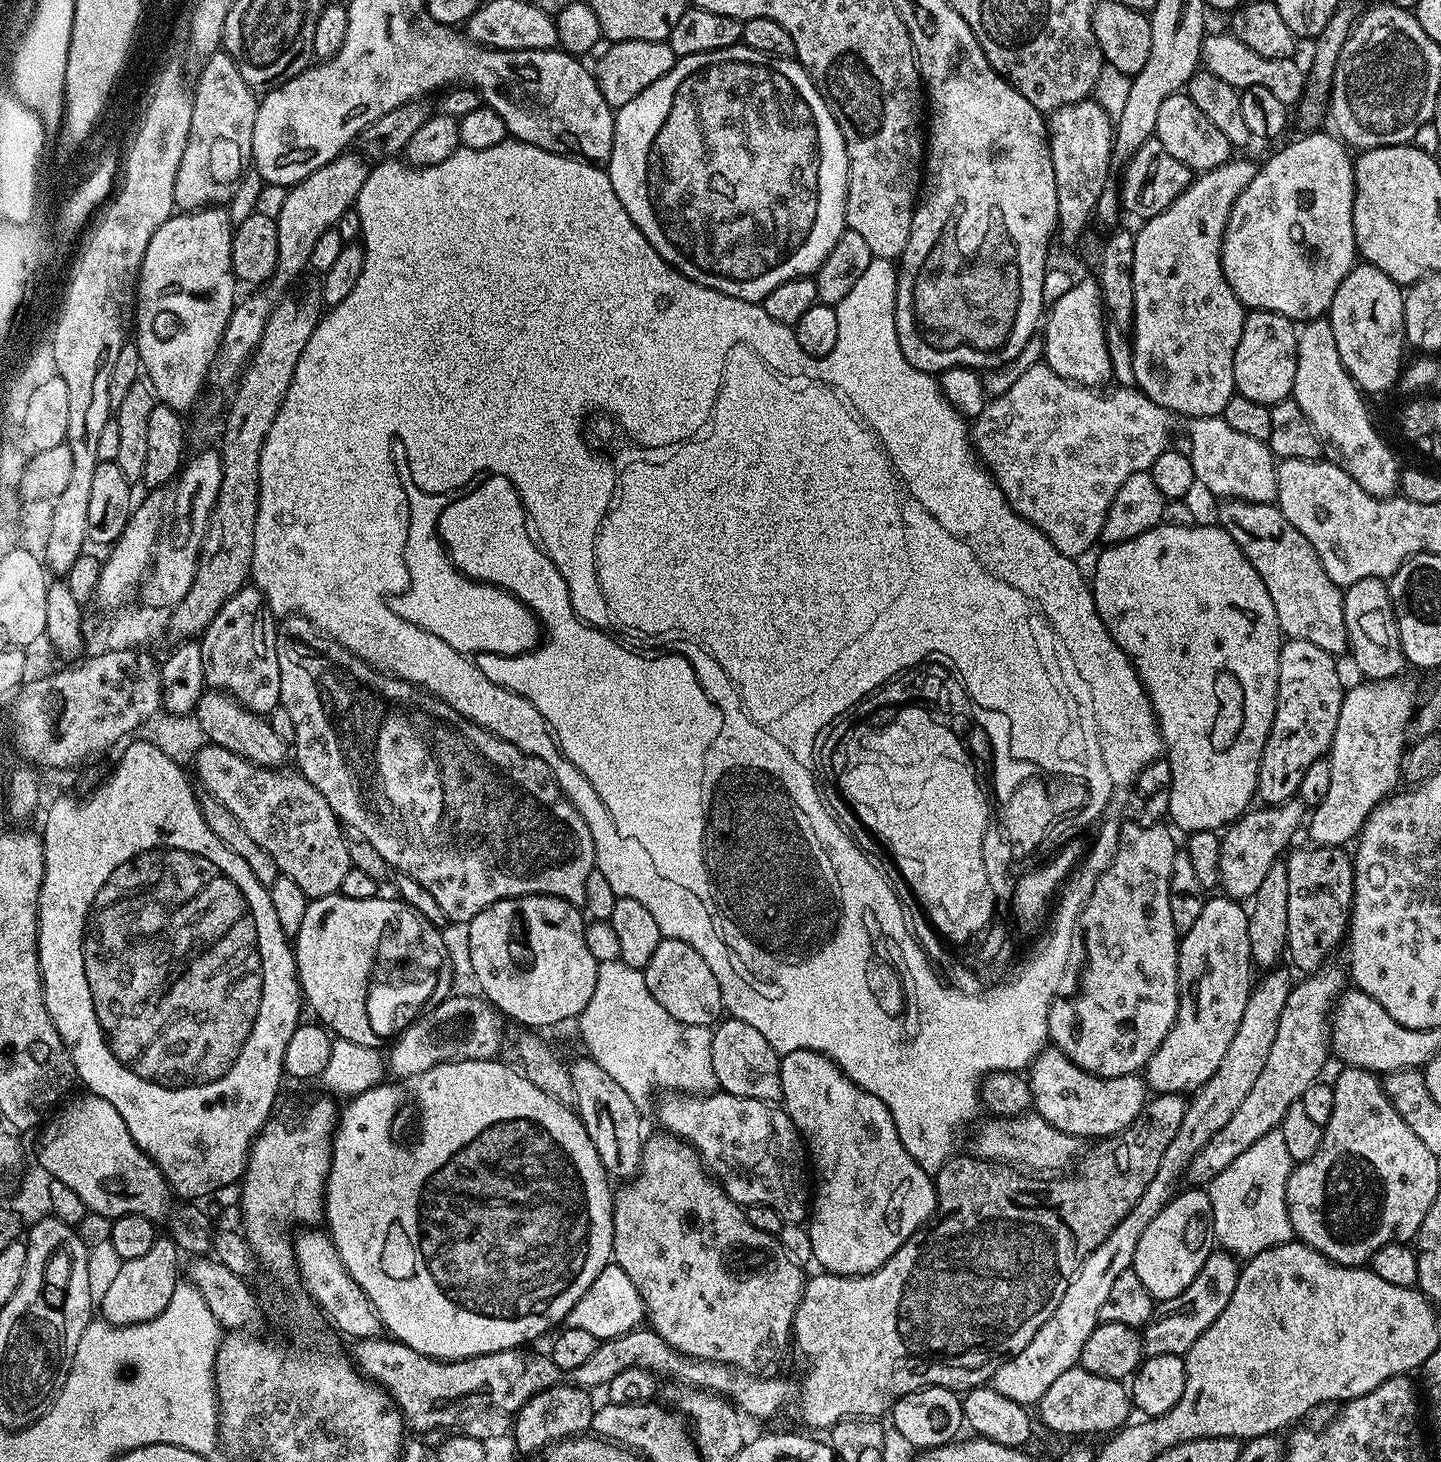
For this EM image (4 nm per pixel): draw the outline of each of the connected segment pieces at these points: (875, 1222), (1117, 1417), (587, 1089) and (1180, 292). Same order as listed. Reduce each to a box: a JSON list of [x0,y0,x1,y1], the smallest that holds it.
[[780,1048,936,1276],[1038,1367,1134,1438],[568,1059,645,1182],[1132,158,1257,418]]

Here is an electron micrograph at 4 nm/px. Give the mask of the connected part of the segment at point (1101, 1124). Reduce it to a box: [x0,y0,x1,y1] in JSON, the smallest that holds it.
[1026,1046,1150,1138]

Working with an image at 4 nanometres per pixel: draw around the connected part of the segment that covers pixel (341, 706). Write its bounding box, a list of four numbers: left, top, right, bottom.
[276,616,596,925]

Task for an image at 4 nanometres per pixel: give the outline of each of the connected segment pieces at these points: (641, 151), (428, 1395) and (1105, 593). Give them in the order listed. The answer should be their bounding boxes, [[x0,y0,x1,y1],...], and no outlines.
[[606,42,848,302],[350,1338,562,1428],[1090,522,1282,834]]

